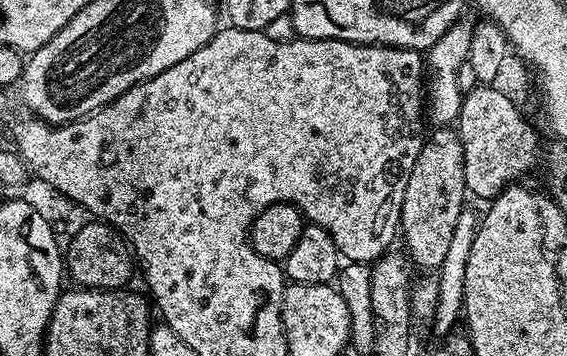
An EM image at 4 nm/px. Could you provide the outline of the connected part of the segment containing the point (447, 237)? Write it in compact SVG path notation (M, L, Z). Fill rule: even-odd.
M438 126L434 133L427 135L422 142L422 149L416 158L416 166L412 166L412 174L408 174L408 186L404 190L400 236L406 239L404 245L413 265L422 268L441 269L444 258L448 258L448 250L452 247L452 234L456 234L456 226L460 214L467 207L468 189L464 178L464 146L462 137L453 127Z

